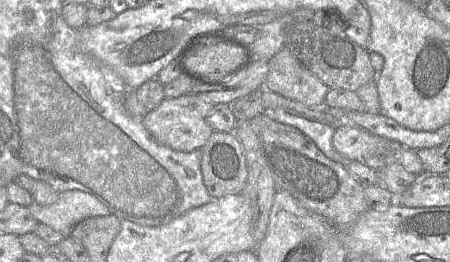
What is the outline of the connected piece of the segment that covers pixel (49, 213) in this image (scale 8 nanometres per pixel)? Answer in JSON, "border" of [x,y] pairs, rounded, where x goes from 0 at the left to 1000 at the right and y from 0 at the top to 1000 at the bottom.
{"border":[[[173,725],[133,737],[116,782],[91,786],[71,771],[60,794],[87,851],[107,859],[142,905],[153,901],[160,870],[187,836],[247,821],[216,756]]]}

